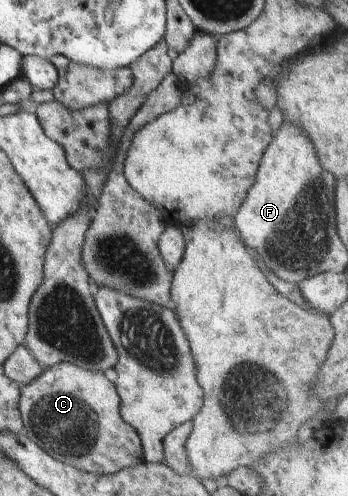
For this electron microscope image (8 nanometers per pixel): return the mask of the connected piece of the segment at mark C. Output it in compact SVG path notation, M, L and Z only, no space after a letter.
M59 362L55 366L44 367L33 382L23 386L19 406L23 420L22 433L55 460L71 465L81 472L117 474L123 468L135 468L145 462L139 434L121 418L121 398L112 376L89 372L70 362Z

